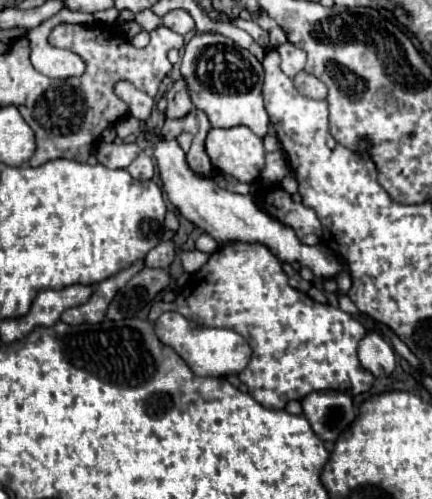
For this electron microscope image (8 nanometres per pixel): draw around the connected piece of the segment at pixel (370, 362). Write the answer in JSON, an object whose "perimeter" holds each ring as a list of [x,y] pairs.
{"perimeter":[[[367,332],[367,336],[359,342],[359,358],[361,366],[365,366],[365,370],[369,370],[375,378],[389,376],[397,366],[395,350],[379,332]]]}

